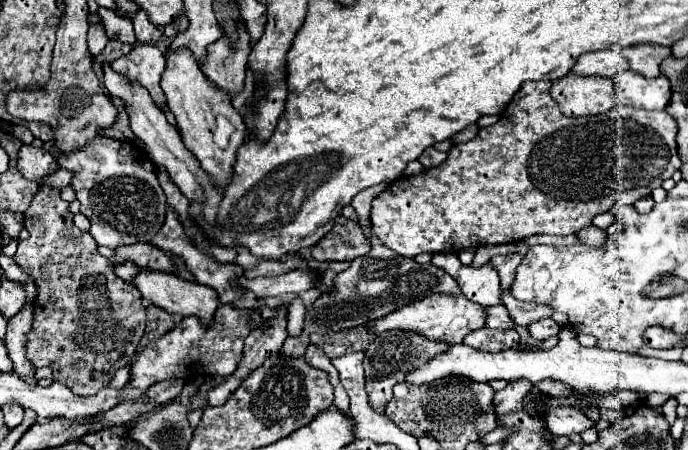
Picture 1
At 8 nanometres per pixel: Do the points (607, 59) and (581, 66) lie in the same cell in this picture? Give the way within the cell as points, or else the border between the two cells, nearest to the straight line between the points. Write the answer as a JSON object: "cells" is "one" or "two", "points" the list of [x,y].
{"cells":"one","points":[[605,55]]}

